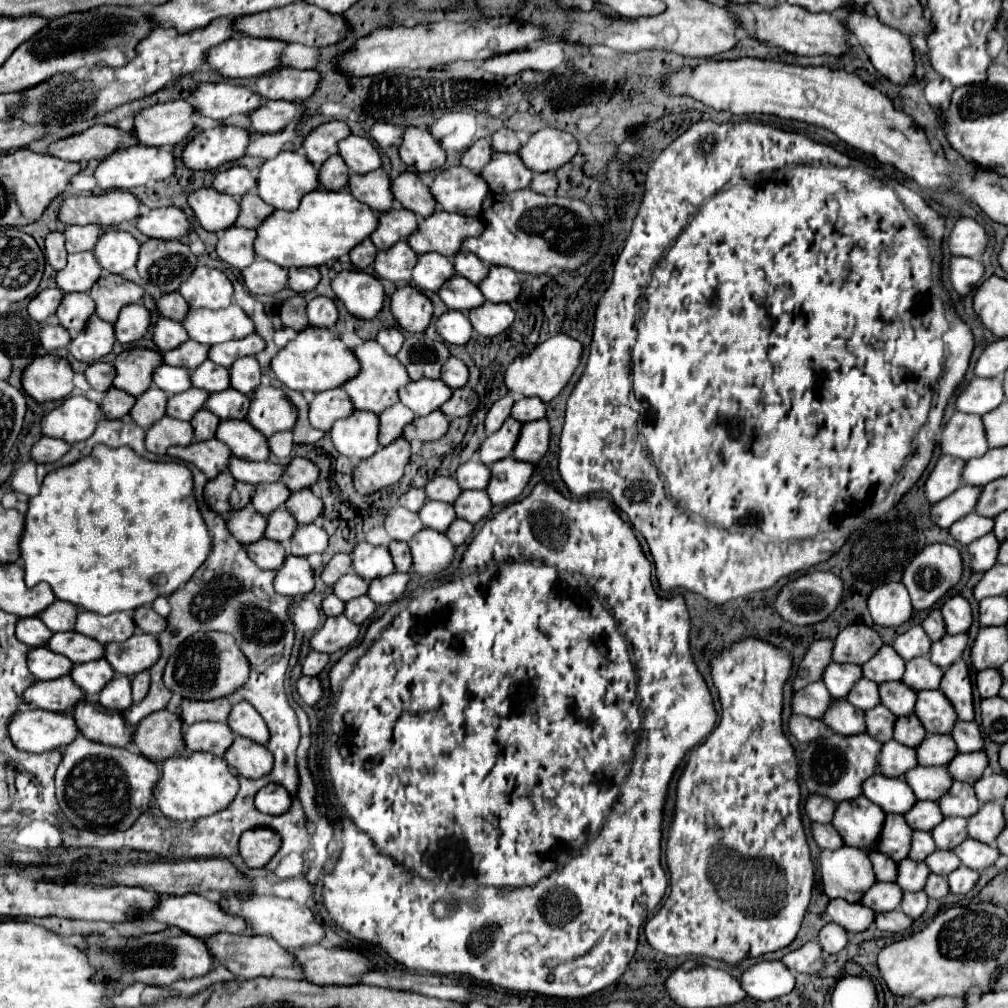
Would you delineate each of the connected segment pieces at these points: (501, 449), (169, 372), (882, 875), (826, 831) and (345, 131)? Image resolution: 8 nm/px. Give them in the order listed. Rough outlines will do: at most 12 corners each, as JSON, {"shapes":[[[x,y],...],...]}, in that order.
{"shapes":[[[508,418],[486,438],[478,456],[486,466],[508,458],[522,424]],[[162,364],[154,384],[168,396],[192,386],[184,368]],[[882,852],[870,860],[880,882],[896,880],[896,862]],[[812,824],[820,848],[836,850],[844,840],[832,824]],[[340,120],[318,126],[302,144],[316,168],[338,154],[338,142],[350,134]]]}

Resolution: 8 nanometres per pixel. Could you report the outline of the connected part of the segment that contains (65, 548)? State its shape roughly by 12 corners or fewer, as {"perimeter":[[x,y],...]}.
{"perimeter":[[96,446],[50,472],[26,586],[96,614],[212,550],[192,472]]}

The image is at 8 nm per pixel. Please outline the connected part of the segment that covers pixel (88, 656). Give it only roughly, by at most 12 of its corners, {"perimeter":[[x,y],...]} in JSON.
{"perimeter":[[56,632],[48,648],[74,664],[100,660],[104,646],[78,632]]}

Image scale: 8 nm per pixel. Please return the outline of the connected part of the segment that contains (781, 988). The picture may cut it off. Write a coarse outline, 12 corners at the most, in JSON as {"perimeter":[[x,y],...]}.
{"perimeter":[[782,960],[750,966],[740,984],[754,1000],[794,990]]}

